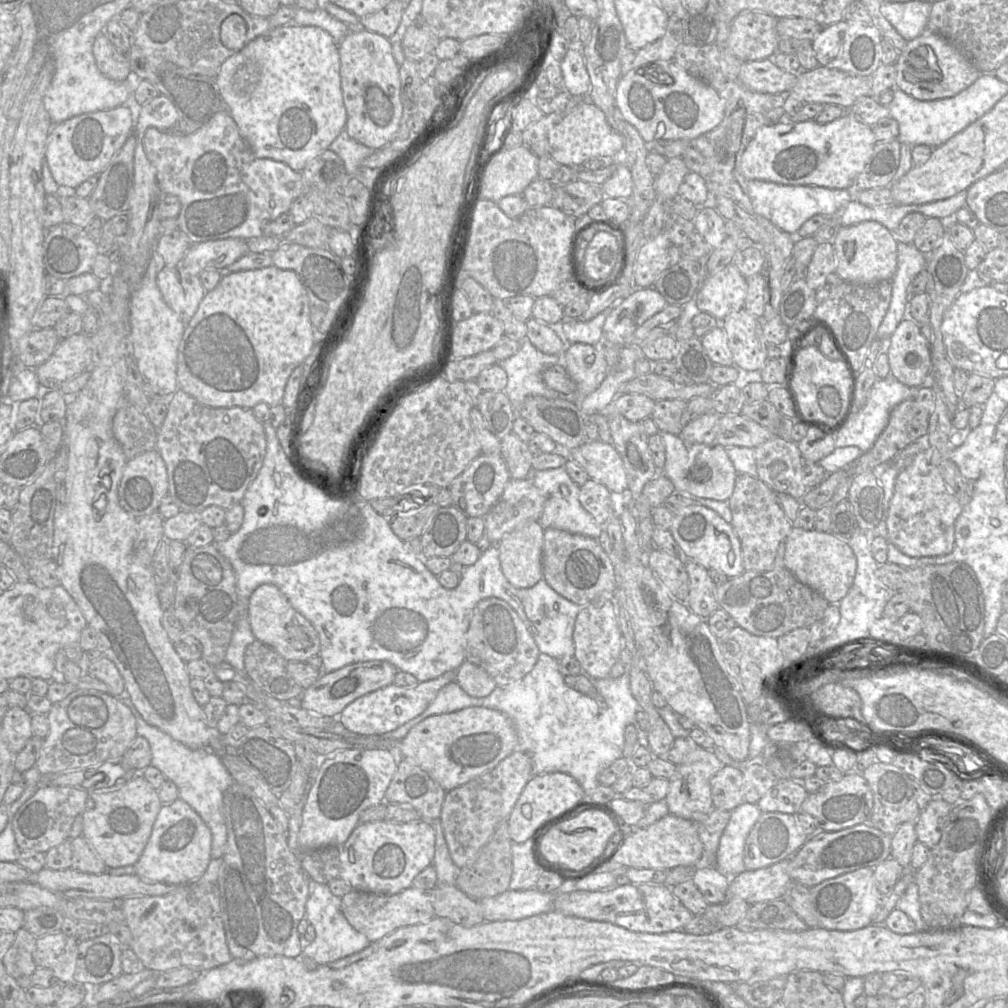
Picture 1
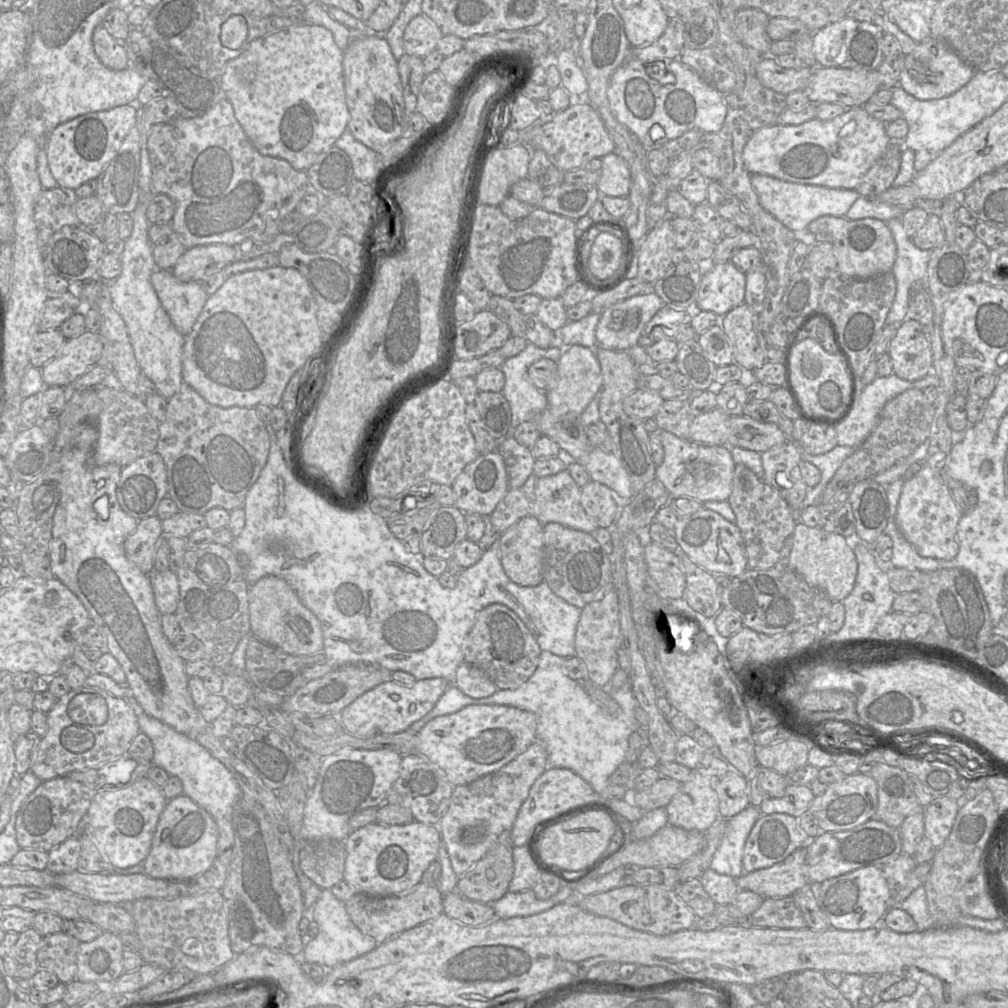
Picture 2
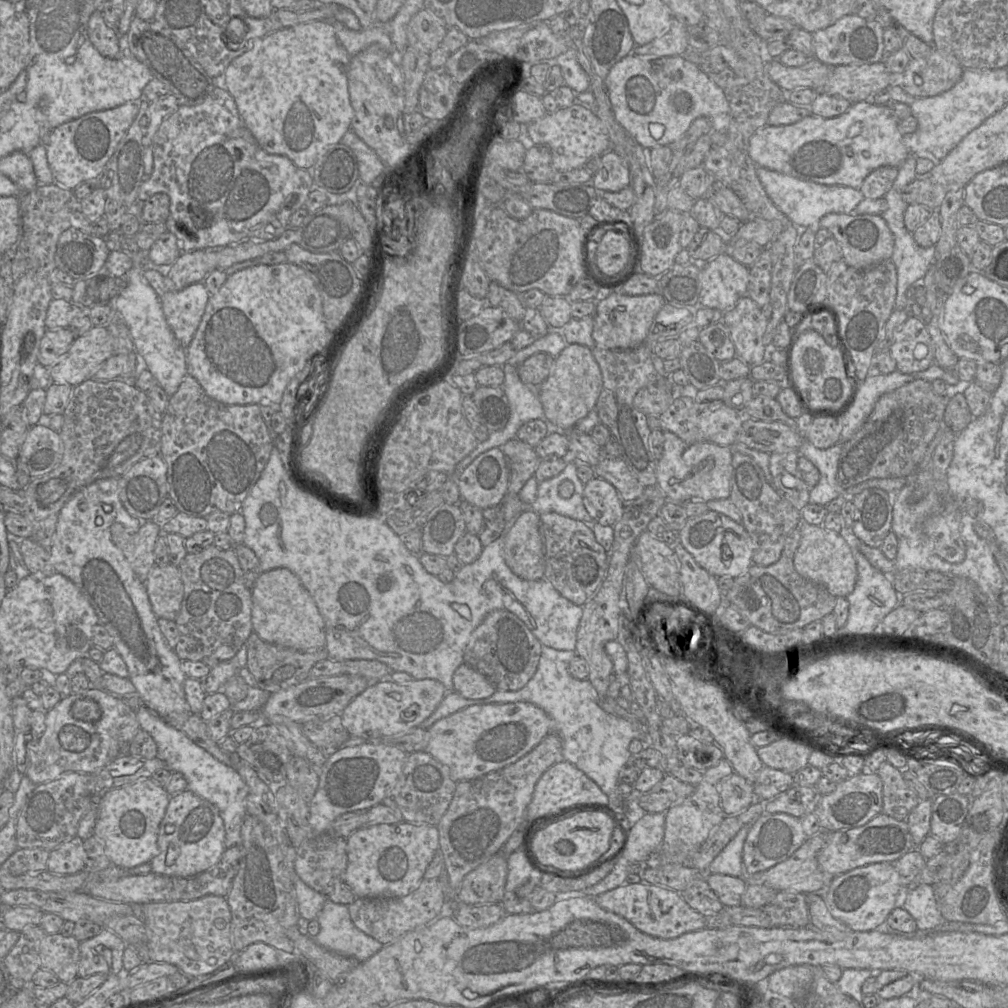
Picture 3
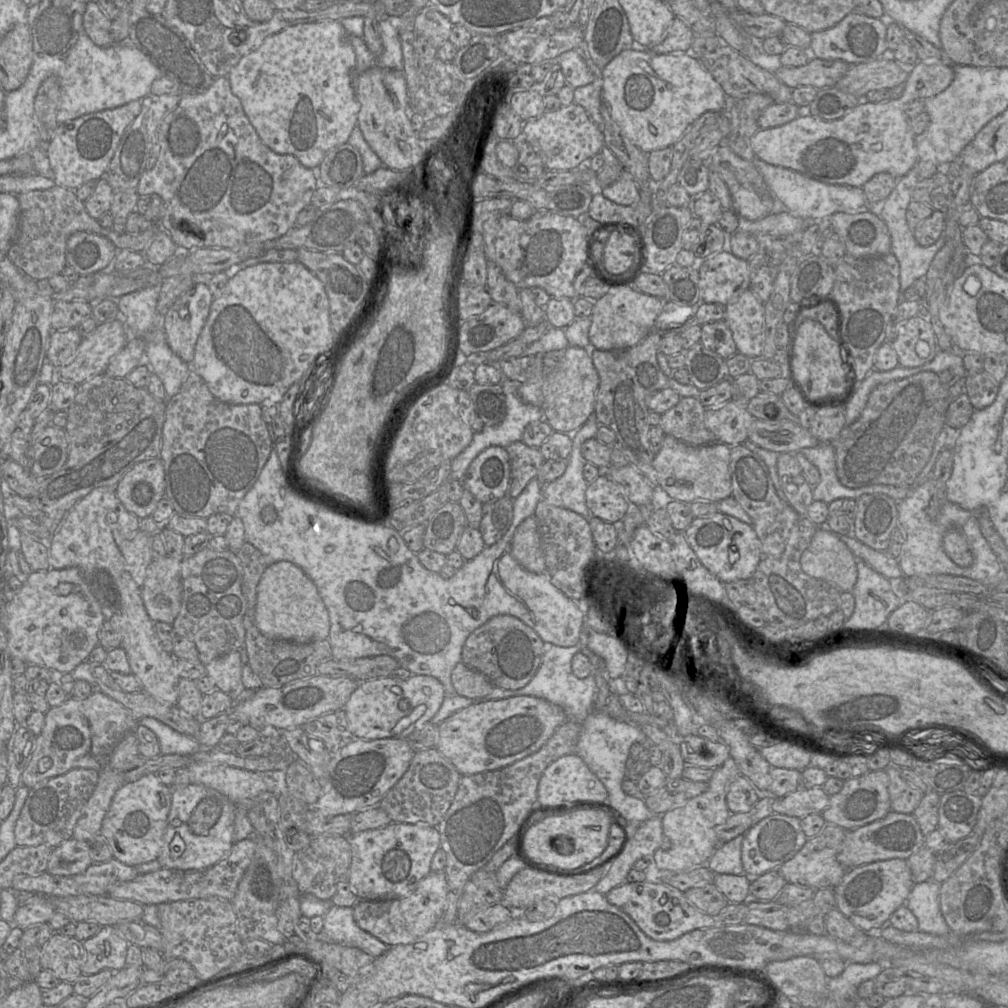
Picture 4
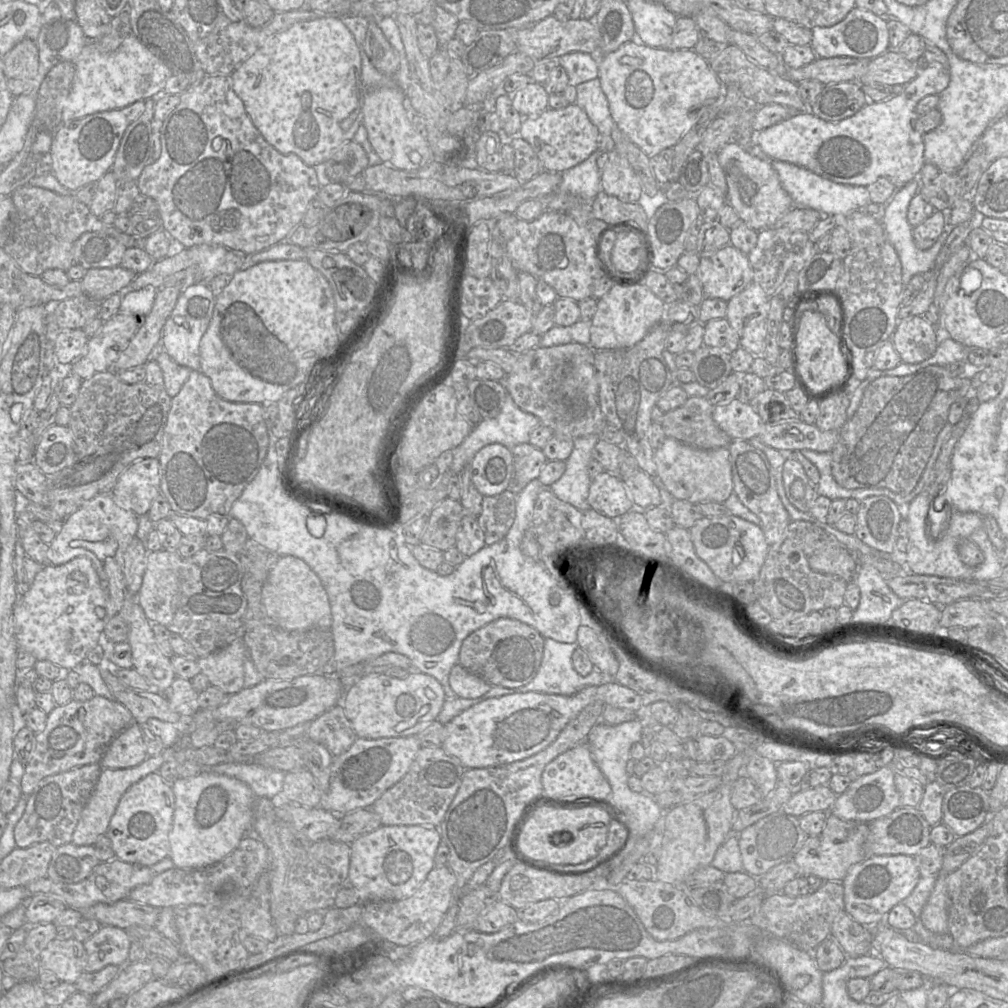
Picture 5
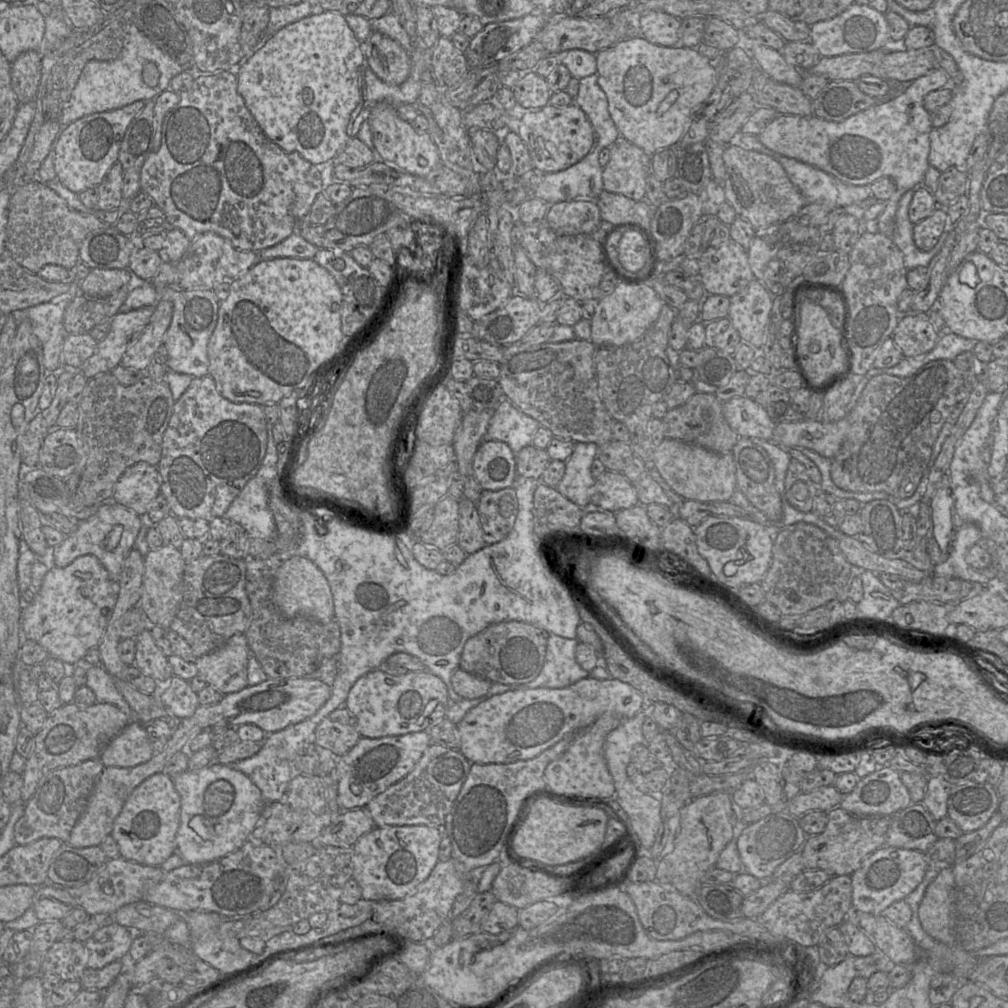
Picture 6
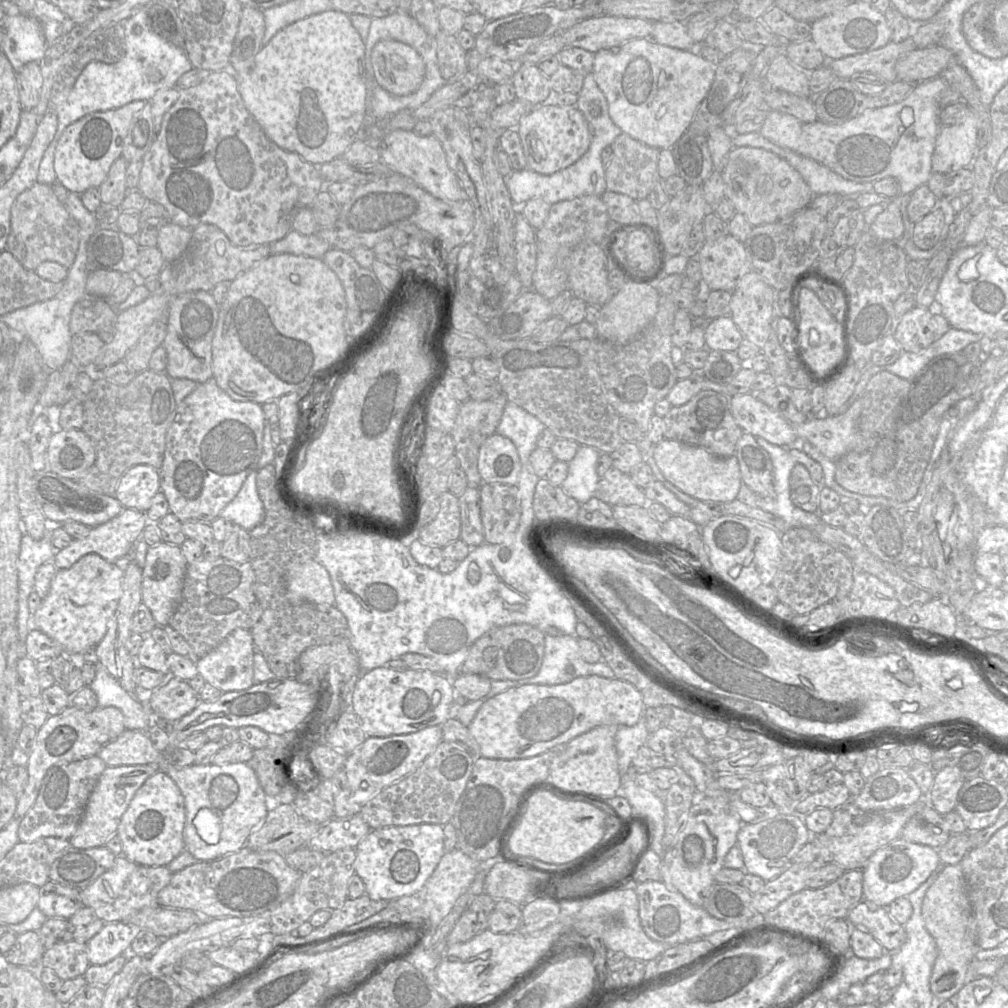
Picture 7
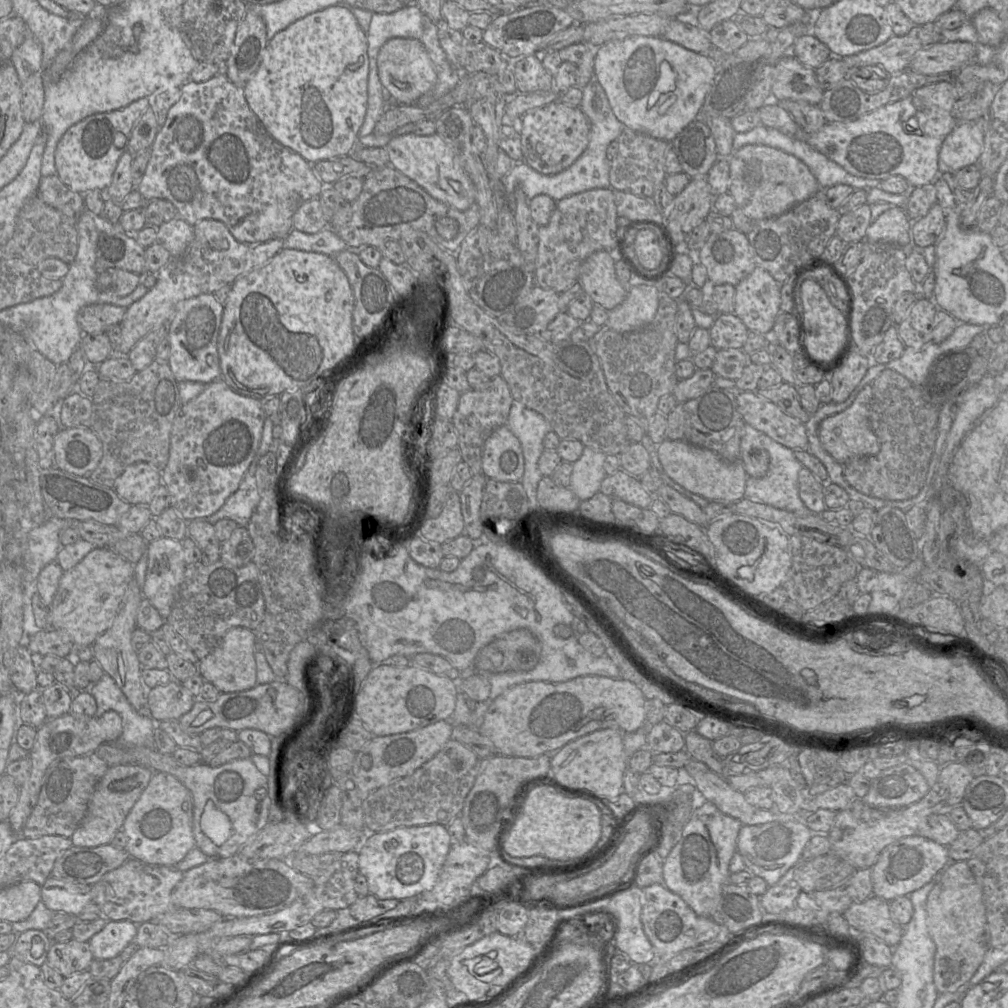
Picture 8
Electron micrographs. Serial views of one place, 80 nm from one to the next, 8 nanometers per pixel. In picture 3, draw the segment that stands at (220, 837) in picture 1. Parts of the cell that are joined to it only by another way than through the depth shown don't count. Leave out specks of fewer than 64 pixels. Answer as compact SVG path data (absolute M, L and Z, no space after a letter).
M141 706L136 711L136 718L140 725L140 729L148 732L154 739L157 746L156 758L161 759L167 765L167 769L172 772L181 773L187 781L187 789L201 798L209 801L215 805L220 813L224 822L225 828L225 848L230 848L235 845L241 844L241 827L246 813L246 796L247 785L239 775L239 773L232 767L227 766L210 753L196 745L186 734L168 725L162 717L148 709L146 706Z

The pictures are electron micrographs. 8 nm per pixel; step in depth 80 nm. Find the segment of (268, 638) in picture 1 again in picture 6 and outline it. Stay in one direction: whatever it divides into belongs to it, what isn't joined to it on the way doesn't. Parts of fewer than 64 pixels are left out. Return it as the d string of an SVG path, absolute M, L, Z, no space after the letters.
M293 556L277 569L272 584L272 601L286 618L305 616L321 623L335 619L333 596L326 577L311 560L303 556Z

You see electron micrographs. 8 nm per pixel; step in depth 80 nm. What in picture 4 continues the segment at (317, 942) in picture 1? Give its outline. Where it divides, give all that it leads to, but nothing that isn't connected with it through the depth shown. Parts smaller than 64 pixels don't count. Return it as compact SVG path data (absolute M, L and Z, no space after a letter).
M332 905L323 916L324 935L332 942L355 947L377 958L389 950L381 940L361 929L353 916L353 908Z

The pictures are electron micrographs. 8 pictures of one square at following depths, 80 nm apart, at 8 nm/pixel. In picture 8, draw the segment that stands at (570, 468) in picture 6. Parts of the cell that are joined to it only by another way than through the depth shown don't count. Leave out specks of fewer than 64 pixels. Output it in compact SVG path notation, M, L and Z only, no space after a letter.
M584 446L581 456L573 462L569 488L582 501L599 492L606 473L604 461L606 454L590 446Z

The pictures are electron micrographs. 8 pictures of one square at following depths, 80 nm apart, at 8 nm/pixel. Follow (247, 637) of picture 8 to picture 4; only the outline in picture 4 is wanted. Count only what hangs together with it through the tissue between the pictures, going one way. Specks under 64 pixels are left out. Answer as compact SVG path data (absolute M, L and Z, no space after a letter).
M232 651L205 665L206 675L213 679L216 689L226 693L234 701L245 689L242 683L240 651Z

